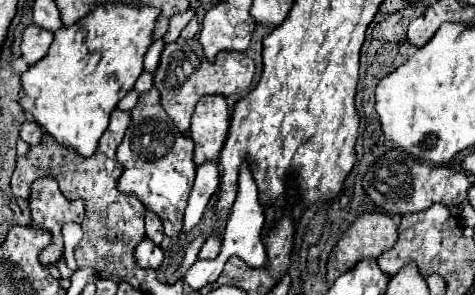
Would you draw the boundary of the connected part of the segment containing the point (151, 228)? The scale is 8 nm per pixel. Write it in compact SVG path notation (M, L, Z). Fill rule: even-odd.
M145 211L145 235L149 239L153 239L157 245L163 241L165 233L163 233L163 225L161 225L161 217L157 217L153 211Z

